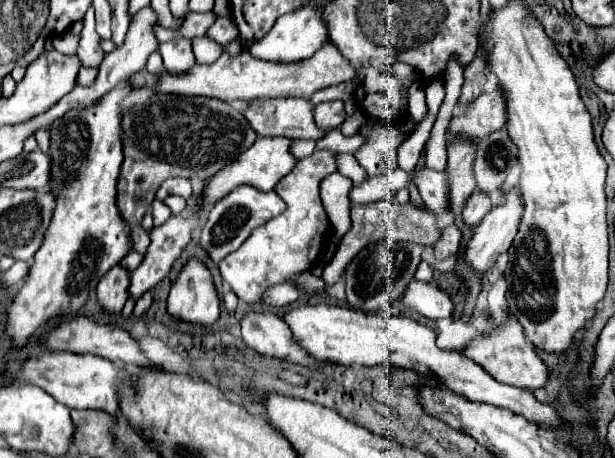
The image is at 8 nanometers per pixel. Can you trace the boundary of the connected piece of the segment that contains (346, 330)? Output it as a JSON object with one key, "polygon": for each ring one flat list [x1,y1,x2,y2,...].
{"polygon":[[305,305,283,315,283,321,291,327,295,339,317,359,333,359,345,365,389,365,411,369,419,375,441,381,449,391,463,395,471,401,491,403,511,409,529,421,541,425,559,427,563,421,549,405,539,403,529,391,521,391,511,385,503,385,493,379,483,367,467,359,459,351,443,351,435,345,435,333,431,327,421,325,409,317,397,317,387,313,363,313,355,309,343,309,337,305]]}

